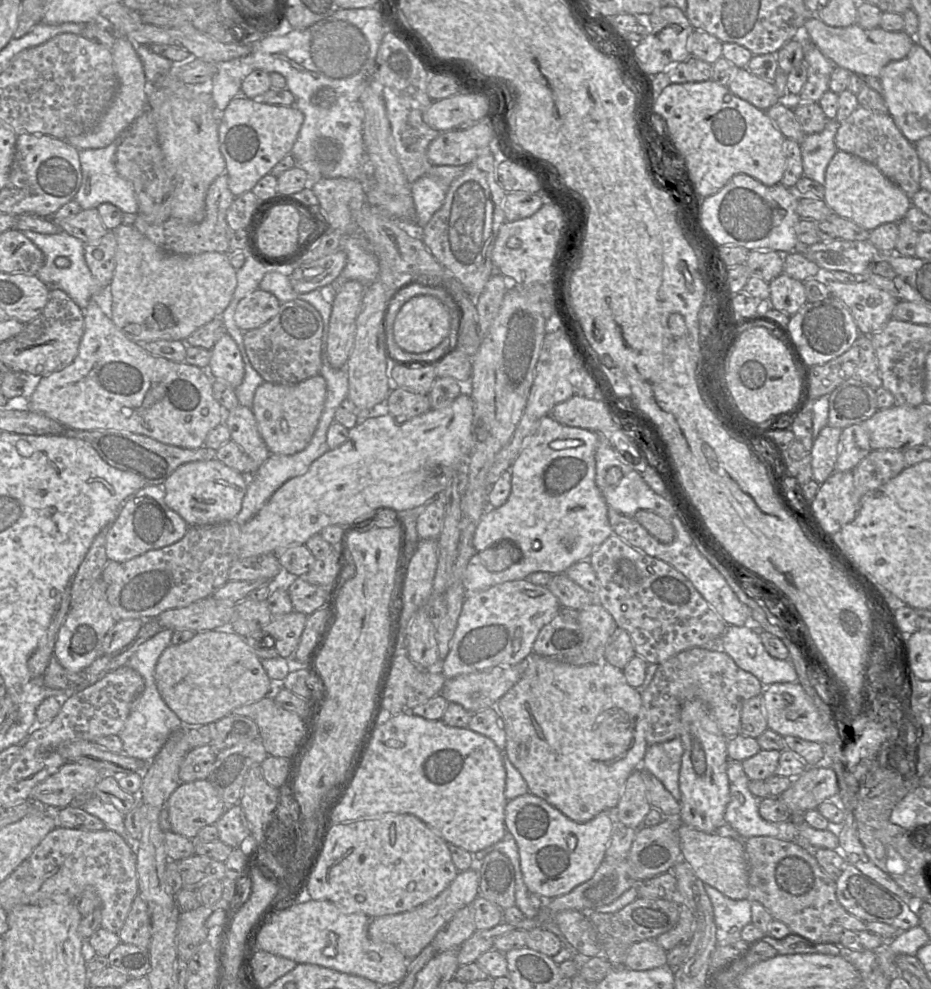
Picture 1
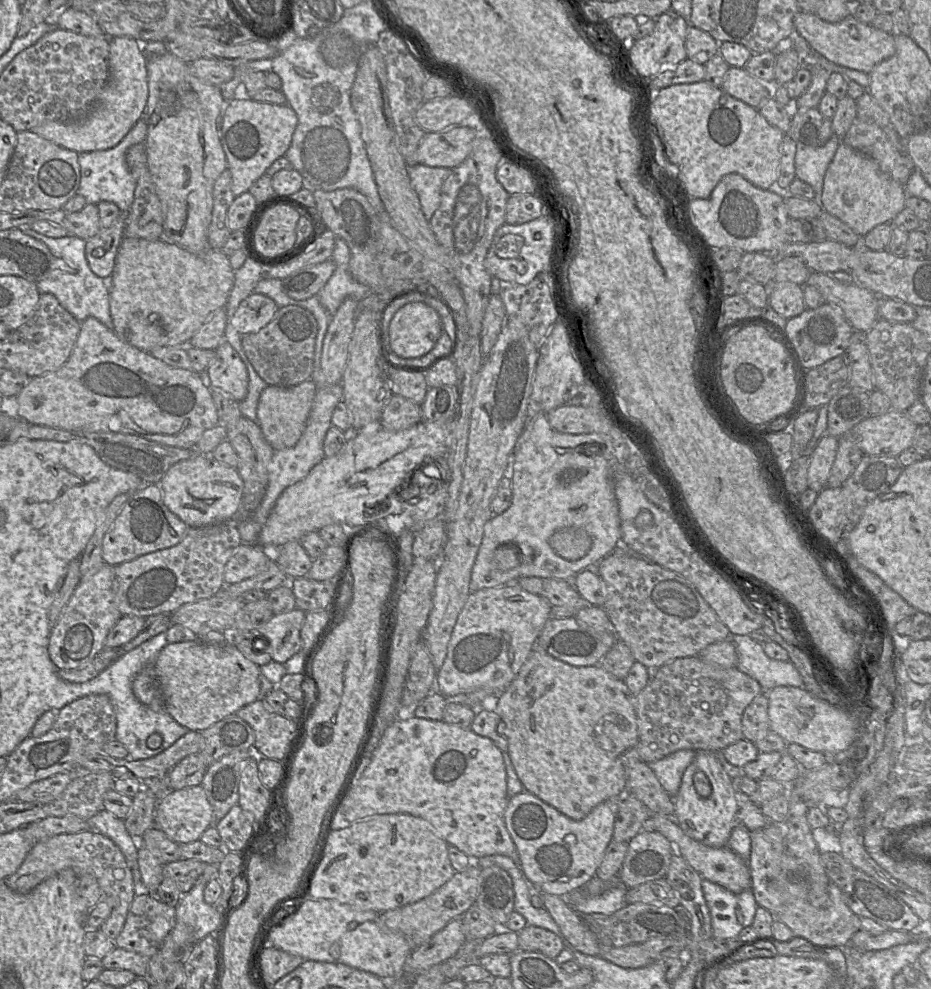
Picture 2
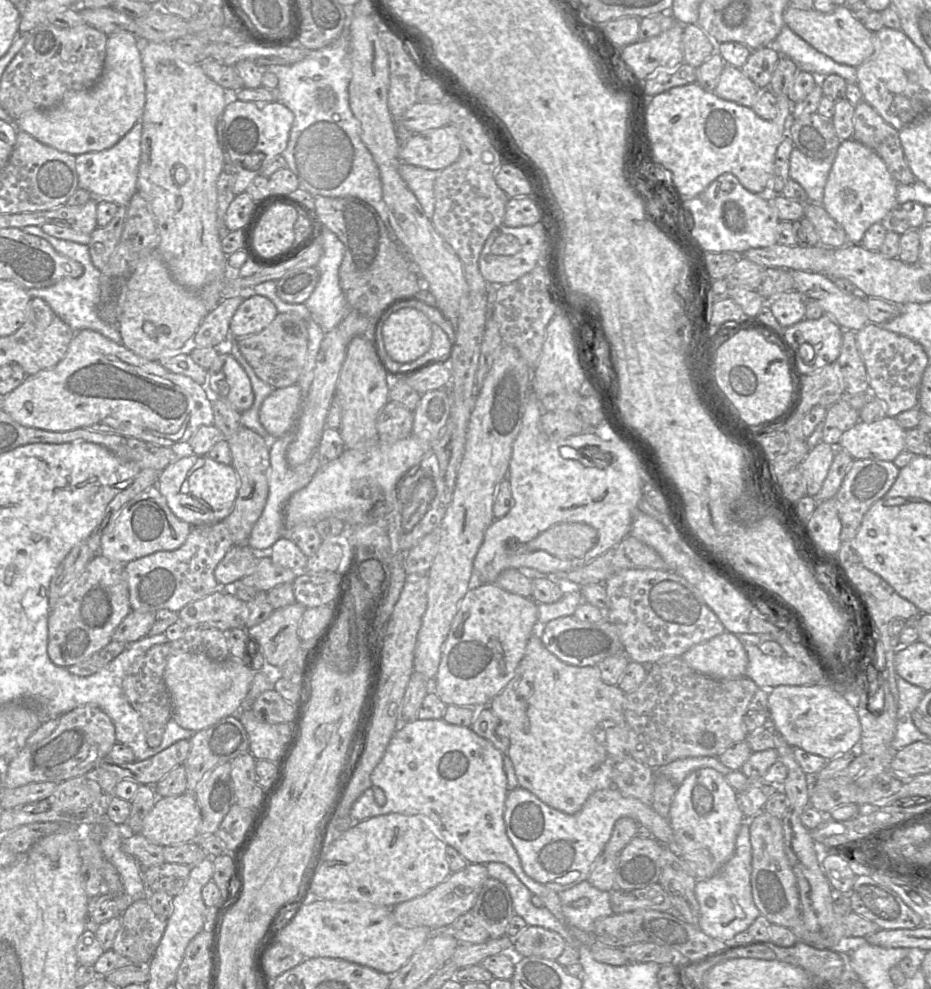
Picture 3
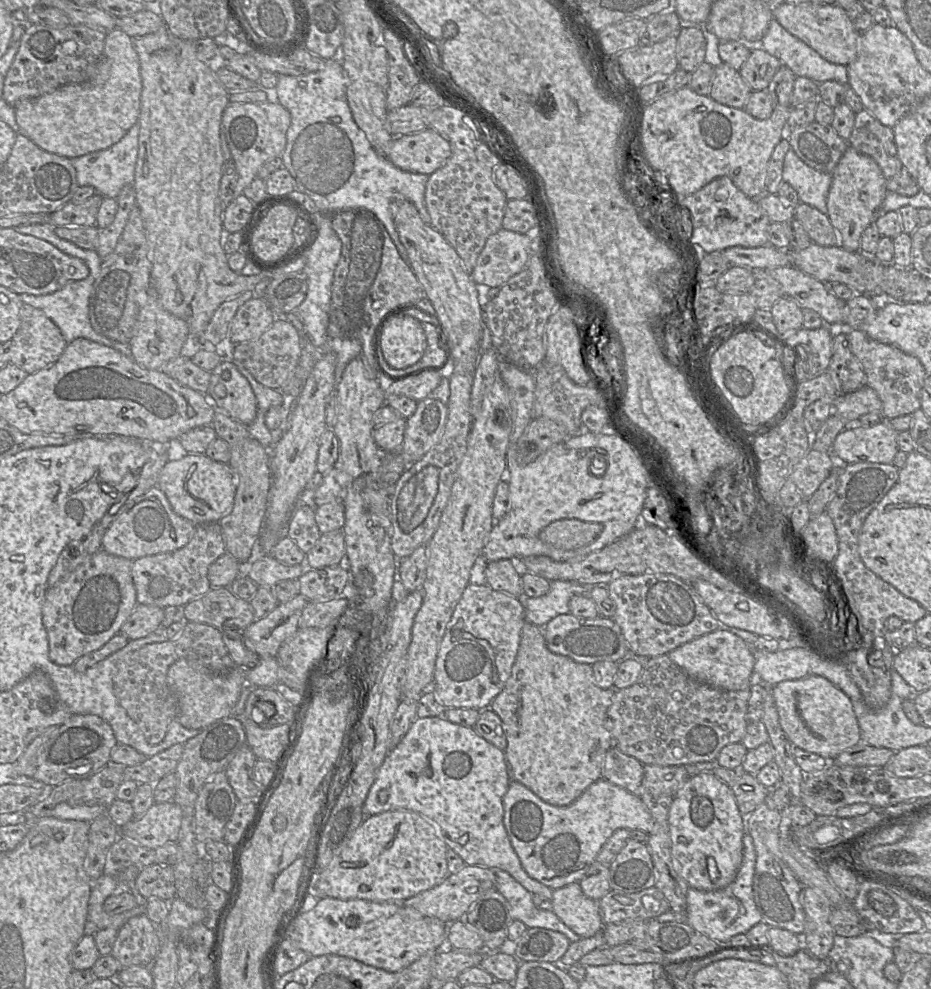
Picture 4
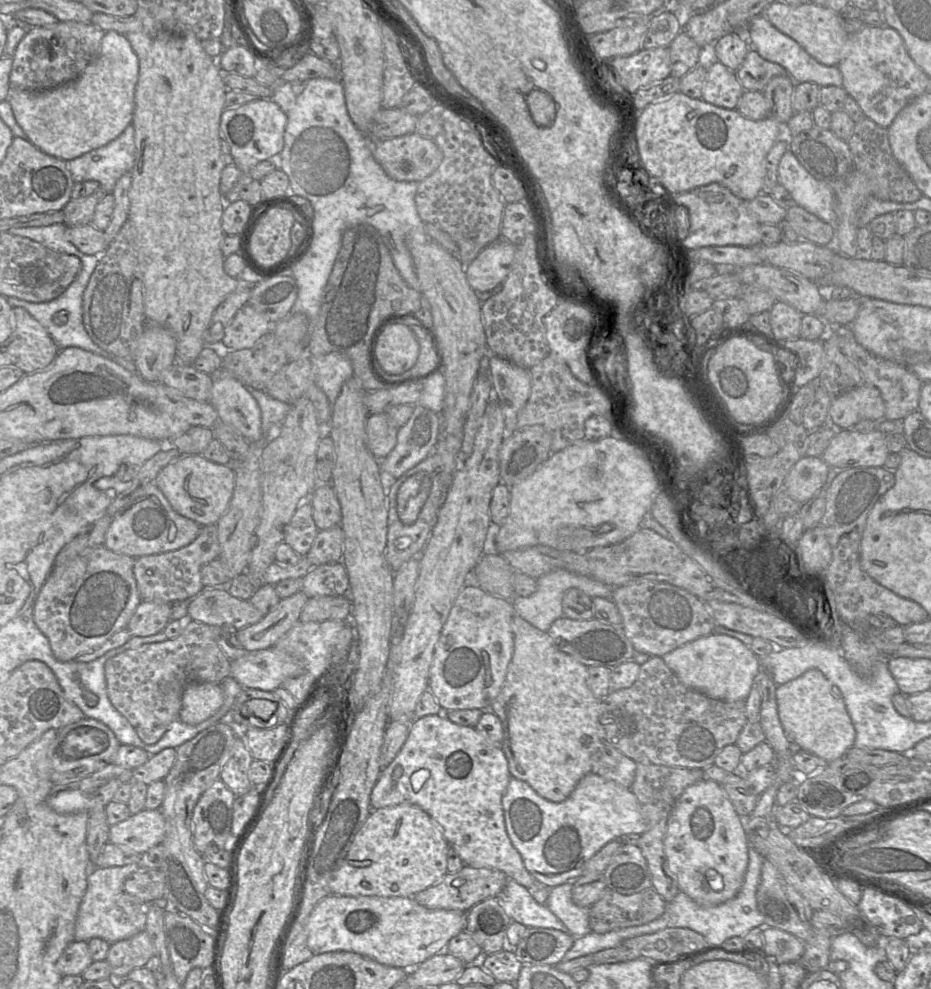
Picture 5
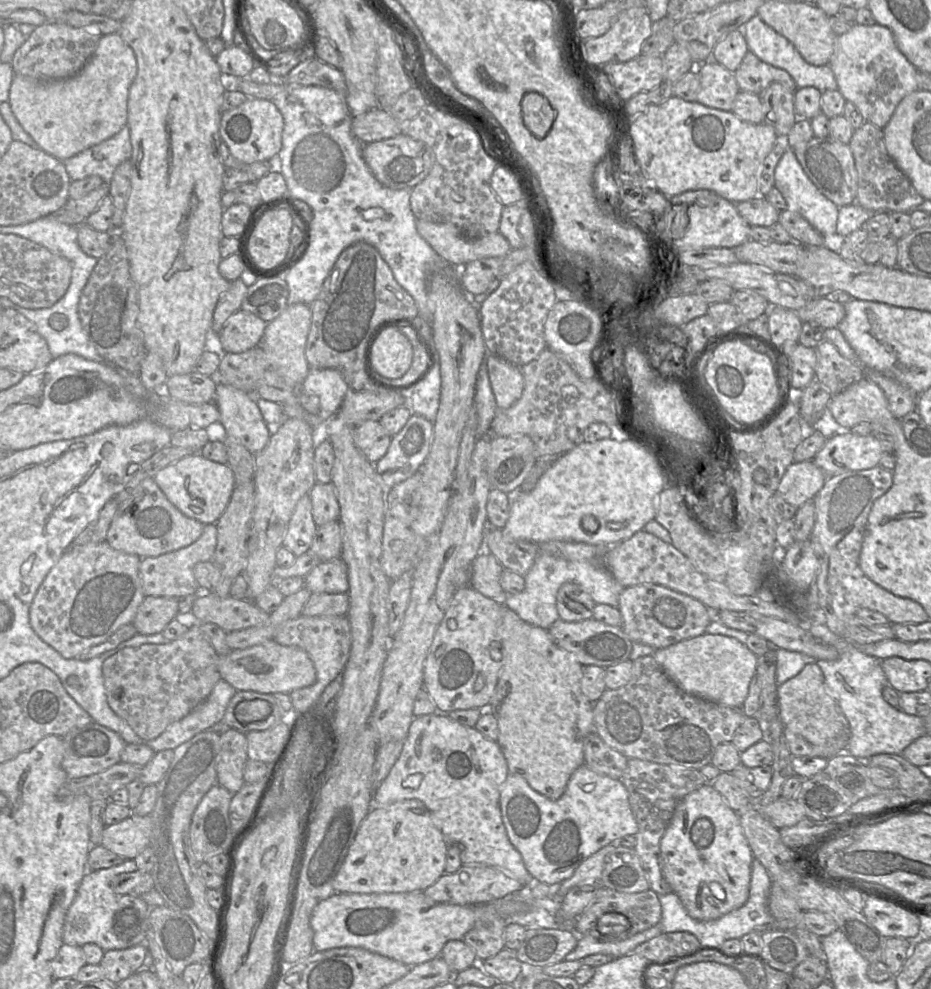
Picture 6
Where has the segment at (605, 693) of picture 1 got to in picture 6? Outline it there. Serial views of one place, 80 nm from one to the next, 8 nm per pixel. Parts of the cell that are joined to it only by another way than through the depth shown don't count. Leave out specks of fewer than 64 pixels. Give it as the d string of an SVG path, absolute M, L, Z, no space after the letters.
M505 604L499 617L503 666L491 698L499 728L497 743L510 773L522 776L535 791L559 799L572 773L584 762L585 738L594 732L593 706L581 691L583 665L558 647L548 630L531 625Z

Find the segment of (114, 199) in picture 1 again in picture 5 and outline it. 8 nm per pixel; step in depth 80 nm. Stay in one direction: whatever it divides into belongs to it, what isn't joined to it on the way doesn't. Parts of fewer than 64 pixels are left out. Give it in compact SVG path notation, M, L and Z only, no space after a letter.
M132 124L105 146L66 161L75 183L96 181L100 189L111 194L118 179L130 173L135 161L135 132Z

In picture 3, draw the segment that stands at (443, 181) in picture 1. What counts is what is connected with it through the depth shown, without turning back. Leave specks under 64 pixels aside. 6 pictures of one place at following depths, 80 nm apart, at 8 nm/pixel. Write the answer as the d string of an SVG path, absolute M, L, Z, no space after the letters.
M403 162L399 166L400 176L408 188L414 193L426 217L430 220L435 209L434 184L441 171Z

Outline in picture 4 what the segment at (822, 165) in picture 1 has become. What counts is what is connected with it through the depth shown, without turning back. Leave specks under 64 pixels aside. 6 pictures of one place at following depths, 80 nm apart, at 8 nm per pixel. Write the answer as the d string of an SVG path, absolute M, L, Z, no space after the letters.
M790 148L784 158L782 178L795 189L801 203L827 215L827 197L832 174L809 167Z

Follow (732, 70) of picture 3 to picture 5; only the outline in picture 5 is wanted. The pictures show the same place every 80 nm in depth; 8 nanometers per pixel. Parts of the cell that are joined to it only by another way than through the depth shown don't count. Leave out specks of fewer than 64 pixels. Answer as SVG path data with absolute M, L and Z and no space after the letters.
M720 62L707 69L703 86L702 100L725 109L736 109L744 89L736 76Z

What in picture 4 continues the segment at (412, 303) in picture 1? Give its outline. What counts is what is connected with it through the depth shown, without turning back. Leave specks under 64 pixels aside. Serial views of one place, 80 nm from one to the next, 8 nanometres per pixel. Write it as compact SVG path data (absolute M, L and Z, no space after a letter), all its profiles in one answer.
M413 315L392 318L378 329L376 364L378 362L390 374L404 374L390 369L389 366L405 369L416 364L422 358L426 344L421 320Z

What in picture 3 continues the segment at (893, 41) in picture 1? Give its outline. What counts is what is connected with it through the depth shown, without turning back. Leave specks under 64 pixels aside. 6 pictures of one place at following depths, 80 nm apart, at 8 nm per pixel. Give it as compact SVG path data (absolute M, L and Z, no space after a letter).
M790 5L785 10L783 19L785 25L795 34L839 64L858 67L874 52L874 33L852 15L847 5L836 6L827 14L815 9L802 10Z

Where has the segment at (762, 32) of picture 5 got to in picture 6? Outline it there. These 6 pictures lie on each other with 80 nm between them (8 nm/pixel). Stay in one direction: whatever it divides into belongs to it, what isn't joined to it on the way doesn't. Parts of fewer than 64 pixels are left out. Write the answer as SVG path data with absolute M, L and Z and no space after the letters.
M758 15L753 16L737 30L743 33L748 48L752 53L763 62L787 71L798 88L815 87L821 92L838 89L835 75L828 64L820 66L809 64L791 41L767 25Z

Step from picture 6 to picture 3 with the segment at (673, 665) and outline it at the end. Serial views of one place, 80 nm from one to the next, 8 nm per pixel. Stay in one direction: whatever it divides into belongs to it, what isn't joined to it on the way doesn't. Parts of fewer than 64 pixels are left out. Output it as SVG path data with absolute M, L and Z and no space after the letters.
M727 631L693 646L681 658L695 671L719 680L745 676L748 664L742 642Z

